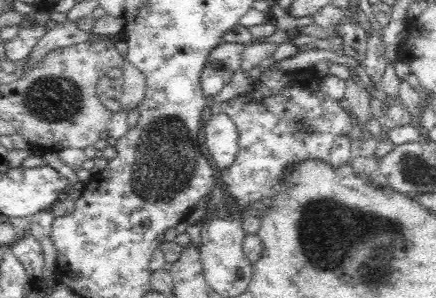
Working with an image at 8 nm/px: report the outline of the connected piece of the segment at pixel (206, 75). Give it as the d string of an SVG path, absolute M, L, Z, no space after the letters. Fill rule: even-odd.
M218 43L208 55L200 80L204 96L218 94L240 68L244 43Z

